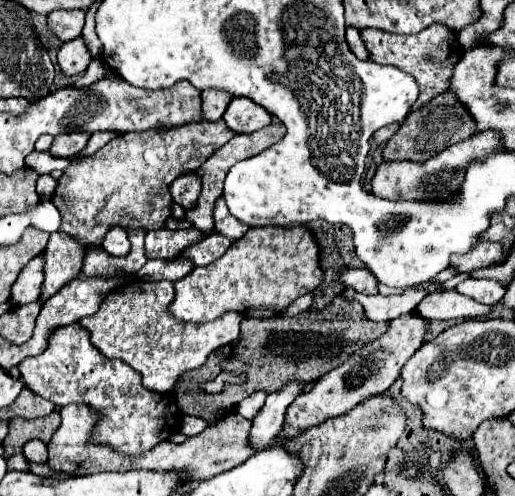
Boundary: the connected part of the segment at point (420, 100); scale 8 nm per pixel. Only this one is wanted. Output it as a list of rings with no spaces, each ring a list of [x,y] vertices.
[[[433,25],[423,29],[417,35],[393,35],[381,29],[363,29],[361,39],[369,51],[369,59],[383,65],[399,67],[401,71],[409,73],[417,85],[419,85],[419,97],[413,103],[411,111],[421,109],[425,103],[429,103],[433,97],[441,95],[449,87],[449,79],[453,75],[453,67],[461,57],[461,51],[457,47],[457,41],[451,41],[451,31],[441,25]]]

